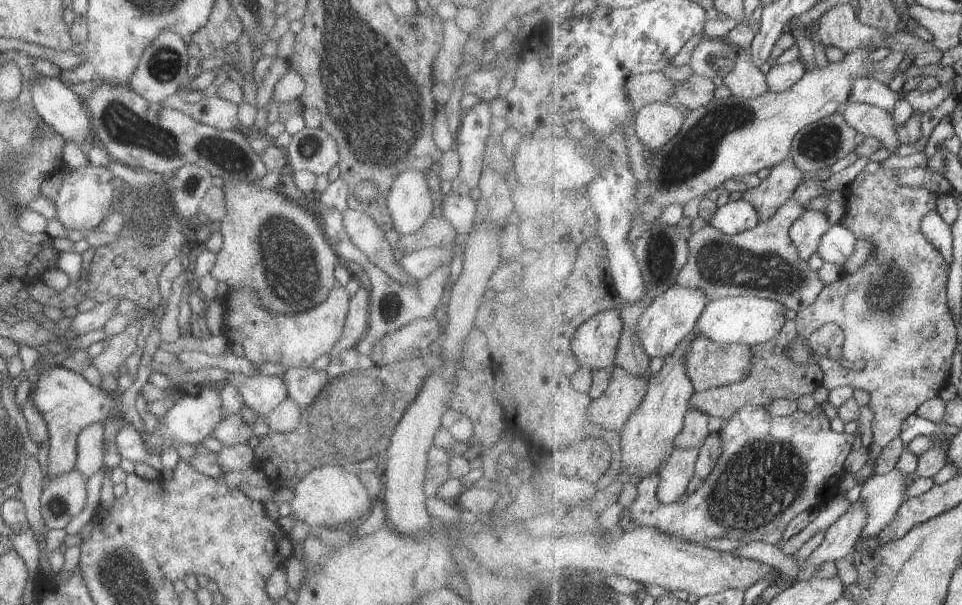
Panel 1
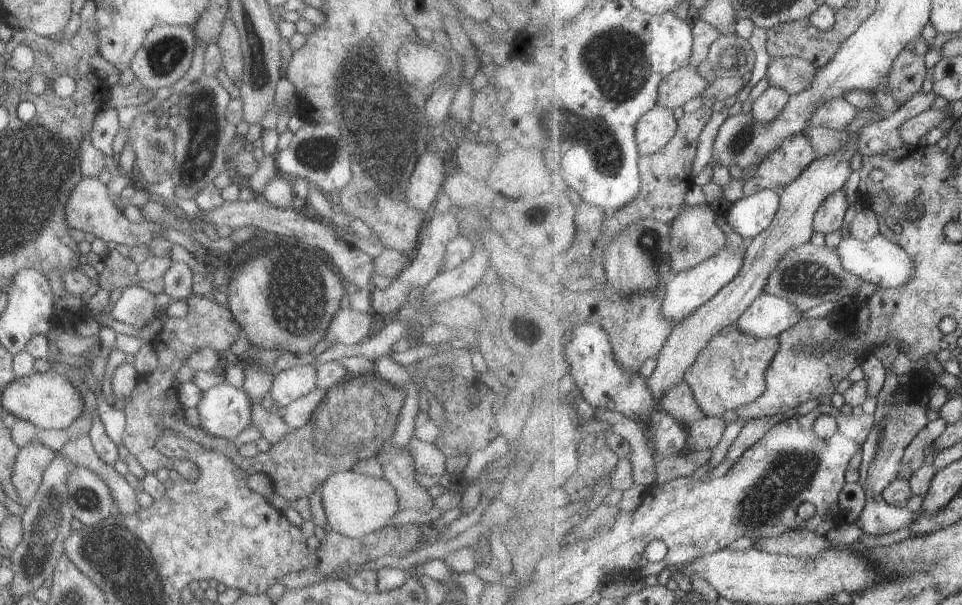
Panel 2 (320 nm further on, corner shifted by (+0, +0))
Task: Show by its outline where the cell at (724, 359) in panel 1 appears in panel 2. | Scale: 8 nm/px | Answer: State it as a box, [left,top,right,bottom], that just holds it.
[684,324,779,417]

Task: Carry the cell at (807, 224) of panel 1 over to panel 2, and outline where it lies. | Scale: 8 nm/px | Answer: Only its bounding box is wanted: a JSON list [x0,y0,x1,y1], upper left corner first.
[814,190,849,235]

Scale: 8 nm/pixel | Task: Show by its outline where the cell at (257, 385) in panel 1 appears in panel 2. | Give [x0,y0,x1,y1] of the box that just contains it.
[268,365,316,410]

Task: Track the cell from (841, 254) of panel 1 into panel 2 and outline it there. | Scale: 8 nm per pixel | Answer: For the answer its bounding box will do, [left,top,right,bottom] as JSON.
[836,234,915,289]

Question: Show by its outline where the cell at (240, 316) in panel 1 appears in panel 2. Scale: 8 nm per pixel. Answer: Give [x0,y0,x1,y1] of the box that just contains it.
[323,308,371,344]

